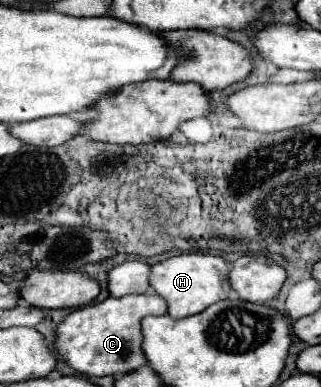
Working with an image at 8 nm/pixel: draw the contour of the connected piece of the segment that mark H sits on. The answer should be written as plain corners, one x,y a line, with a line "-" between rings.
180,253
176,257
152,265
150,285
158,295
162,295
168,301
168,315
174,319
182,319
204,311
212,303
228,299
232,295
228,275
230,275
230,265
220,255

